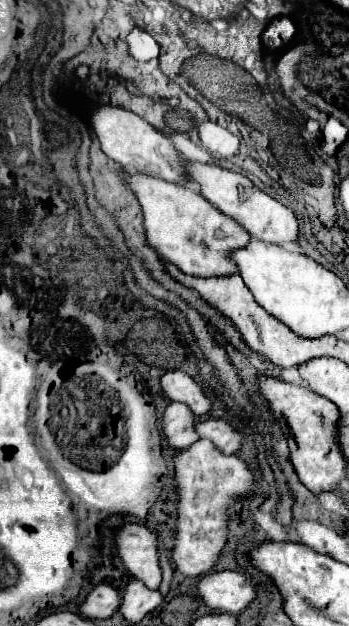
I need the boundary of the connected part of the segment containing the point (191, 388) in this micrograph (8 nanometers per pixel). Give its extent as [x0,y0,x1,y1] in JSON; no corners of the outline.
[161,370,211,416]

